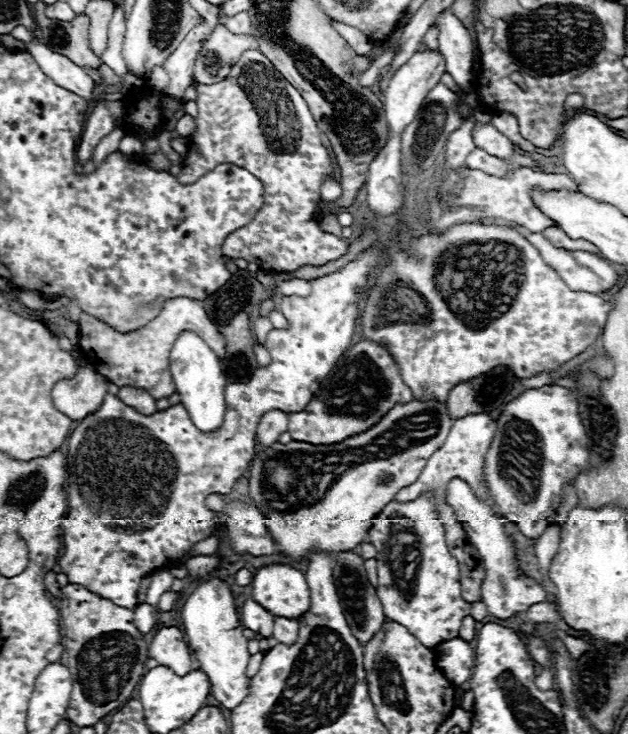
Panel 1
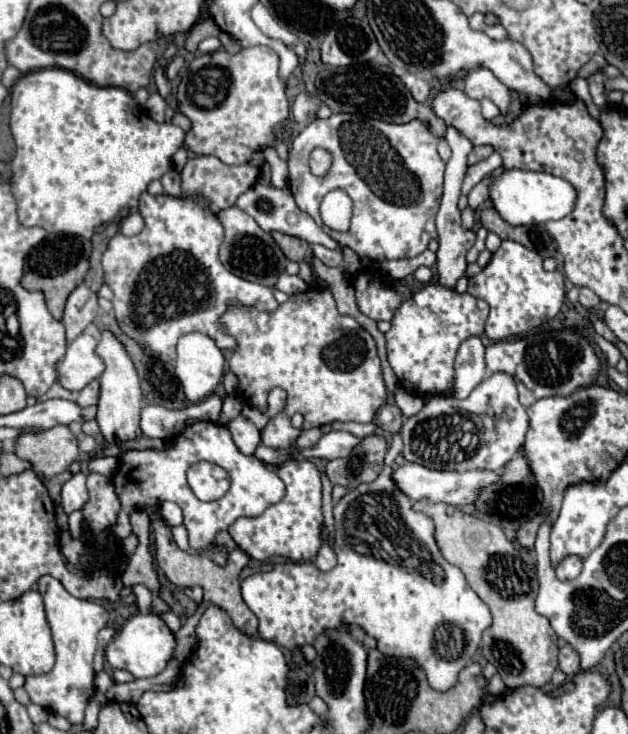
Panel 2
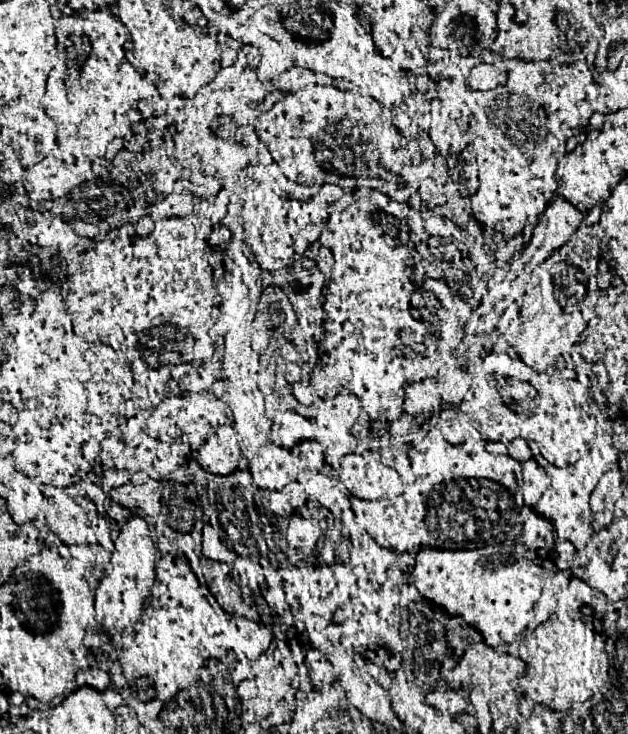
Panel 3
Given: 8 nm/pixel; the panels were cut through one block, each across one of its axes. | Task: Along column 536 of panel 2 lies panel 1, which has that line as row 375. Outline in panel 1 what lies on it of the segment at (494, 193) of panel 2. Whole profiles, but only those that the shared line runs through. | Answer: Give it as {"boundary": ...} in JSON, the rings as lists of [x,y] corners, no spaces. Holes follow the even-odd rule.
{"boundary":[[[186,332],[178,338],[178,342],[174,342],[170,350],[170,374],[174,378],[176,392],[180,394],[180,402],[188,410],[192,424],[200,432],[216,432],[224,424],[226,416],[224,388],[228,382],[216,354],[196,334]]]}

